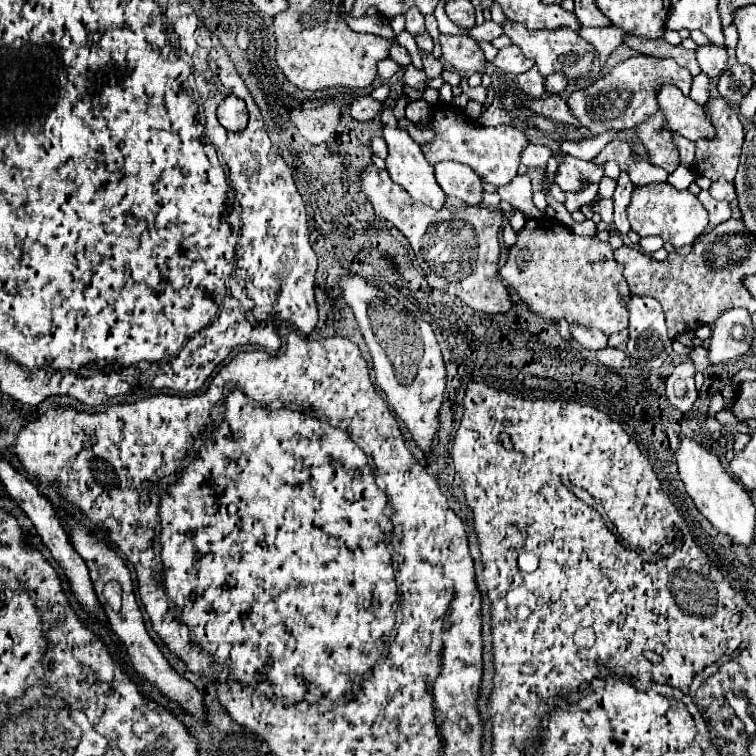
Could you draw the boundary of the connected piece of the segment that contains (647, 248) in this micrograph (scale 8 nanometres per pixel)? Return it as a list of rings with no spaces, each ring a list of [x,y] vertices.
[[[645,237],[645,239],[641,239],[639,241],[639,247],[645,251],[645,253],[655,253],[657,249],[661,249],[663,247],[663,241],[659,239],[659,237]]]

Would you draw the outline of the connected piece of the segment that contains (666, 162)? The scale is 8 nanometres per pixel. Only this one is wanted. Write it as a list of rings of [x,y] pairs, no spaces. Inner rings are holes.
[[[655,113],[649,121],[637,127],[637,137],[645,145],[649,161],[671,173],[679,165],[679,151],[671,141],[671,133],[659,133],[661,125],[663,125],[663,115]]]

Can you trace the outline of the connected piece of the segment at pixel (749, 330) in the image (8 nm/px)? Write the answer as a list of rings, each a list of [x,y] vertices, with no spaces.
[[[727,309],[713,323],[707,357],[711,363],[723,363],[741,357],[755,337],[755,325],[747,309]]]

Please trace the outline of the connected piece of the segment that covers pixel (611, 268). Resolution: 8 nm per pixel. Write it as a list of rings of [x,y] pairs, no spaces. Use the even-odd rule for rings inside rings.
[[[553,217],[529,219],[525,227],[517,231],[517,241],[509,249],[499,273],[529,311],[549,323],[567,319],[571,325],[587,325],[607,335],[629,325],[627,297],[631,297],[631,293],[609,243],[575,235]]]

